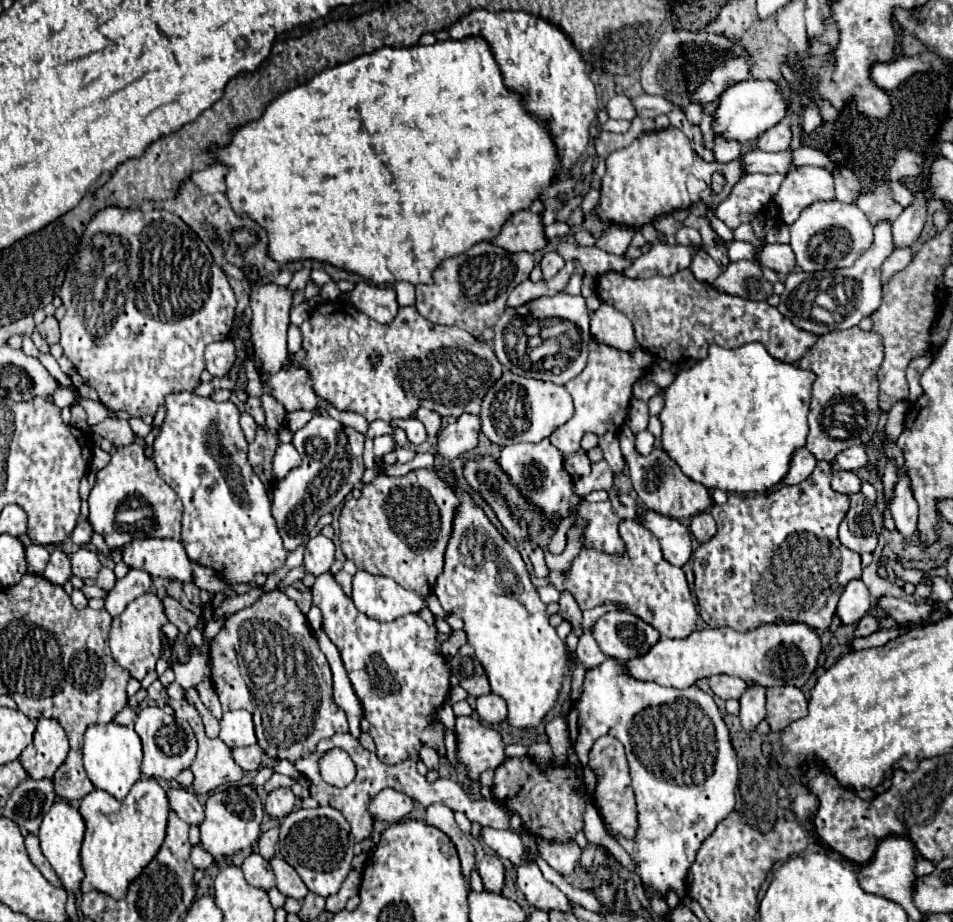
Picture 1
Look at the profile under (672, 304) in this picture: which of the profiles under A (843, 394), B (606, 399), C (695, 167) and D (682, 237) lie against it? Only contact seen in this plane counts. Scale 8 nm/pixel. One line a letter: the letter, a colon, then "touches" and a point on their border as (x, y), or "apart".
A: touches (806, 350)
B: touches (648, 351)
C: apart
D: apart

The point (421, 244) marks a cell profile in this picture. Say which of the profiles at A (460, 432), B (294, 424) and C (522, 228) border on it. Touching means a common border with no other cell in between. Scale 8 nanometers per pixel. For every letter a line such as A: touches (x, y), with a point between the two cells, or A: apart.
A: apart
B: apart
C: touches (504, 222)

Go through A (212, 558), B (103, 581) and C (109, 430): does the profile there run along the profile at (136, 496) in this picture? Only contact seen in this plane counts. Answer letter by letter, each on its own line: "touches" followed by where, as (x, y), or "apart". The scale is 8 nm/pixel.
A: touches (173, 490)
B: apart
C: touches (125, 444)

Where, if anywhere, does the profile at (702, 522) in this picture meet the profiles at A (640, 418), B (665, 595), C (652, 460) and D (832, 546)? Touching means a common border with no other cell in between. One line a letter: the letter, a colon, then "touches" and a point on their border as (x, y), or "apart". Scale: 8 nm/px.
A: apart
B: apart
C: touches (698, 514)
D: touches (716, 527)

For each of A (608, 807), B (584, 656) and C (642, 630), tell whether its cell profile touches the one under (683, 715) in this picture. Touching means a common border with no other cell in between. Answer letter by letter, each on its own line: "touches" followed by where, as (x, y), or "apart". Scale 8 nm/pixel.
A: touches (631, 784)
B: touches (598, 666)
C: touches (616, 659)

